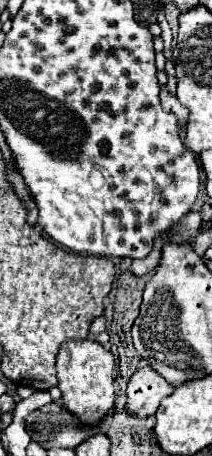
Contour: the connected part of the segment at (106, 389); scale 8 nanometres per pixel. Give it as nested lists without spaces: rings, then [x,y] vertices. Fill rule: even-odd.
[[[83,338],[63,342],[57,354],[57,378],[63,392],[61,400],[83,424],[99,424],[99,420],[113,408],[115,402],[115,356],[99,342]]]

